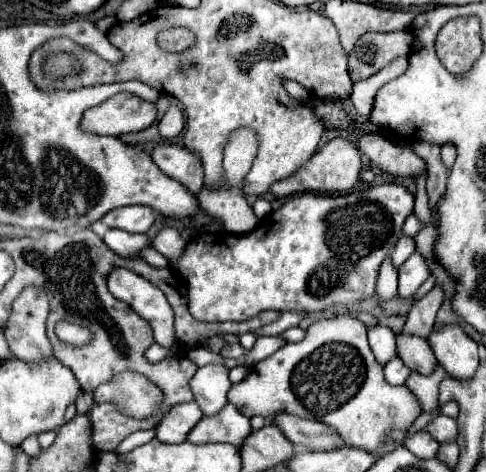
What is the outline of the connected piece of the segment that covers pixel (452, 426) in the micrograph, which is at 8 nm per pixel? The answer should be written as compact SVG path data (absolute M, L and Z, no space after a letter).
M444 414L436 416L436 418L426 426L426 430L428 430L440 444L442 444L442 442L454 442L454 440L458 438L458 424L456 424L456 420L452 420L452 418L444 416Z

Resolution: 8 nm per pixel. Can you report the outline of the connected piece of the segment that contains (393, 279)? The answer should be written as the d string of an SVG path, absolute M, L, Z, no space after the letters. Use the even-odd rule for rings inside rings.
M386 258L386 262L384 262L382 268L380 268L380 276L378 276L378 284L376 284L376 296L378 296L380 300L390 300L390 298L396 296L396 288L398 288L398 272L396 272L396 268L390 266L390 264L392 264L392 262L388 262L388 258Z

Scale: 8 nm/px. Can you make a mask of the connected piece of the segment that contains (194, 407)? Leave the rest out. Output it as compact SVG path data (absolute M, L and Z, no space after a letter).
M186 402L180 406L174 406L160 422L160 426L156 428L156 438L160 442L168 442L168 444L178 444L184 442L186 436L190 434L190 430L202 420L202 410L196 402Z

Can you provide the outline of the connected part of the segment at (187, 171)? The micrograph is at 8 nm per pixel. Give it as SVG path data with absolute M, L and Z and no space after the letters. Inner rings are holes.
M160 144L152 152L152 160L166 176L170 176L176 182L180 182L182 186L186 186L186 190L190 194L196 196L202 190L200 158L196 158L196 154L192 154L184 146Z

